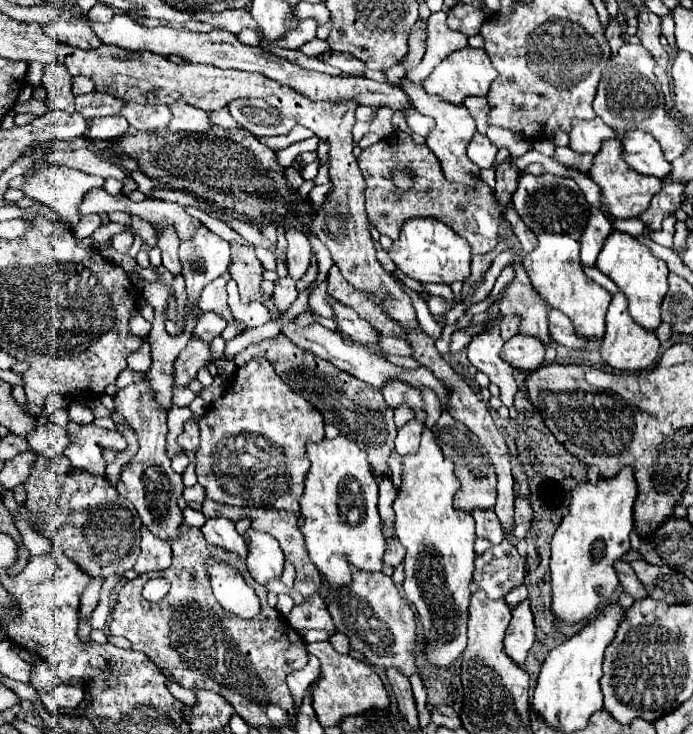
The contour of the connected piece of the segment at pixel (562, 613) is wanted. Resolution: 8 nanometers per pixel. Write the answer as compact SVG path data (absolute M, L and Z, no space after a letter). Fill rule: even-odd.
M622 469L612 479L600 479L598 485L584 483L572 491L568 515L552 537L552 611L564 623L580 623L600 609L618 587L614 561L630 549L630 531L634 529L632 507L636 499L636 481L632 469Z

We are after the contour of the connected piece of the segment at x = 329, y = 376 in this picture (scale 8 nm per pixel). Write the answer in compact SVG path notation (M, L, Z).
M278 335L274 339L266 339L246 347L242 353L234 357L234 363L242 367L244 361L248 361L250 357L266 357L274 365L274 369L278 369L278 373L286 373L286 381L290 383L290 387L296 393L302 393L302 397L310 399L310 403L314 403L316 409L324 415L326 423L336 425L342 435L348 435L352 441L360 445L360 449L368 453L368 461L376 479L390 475L388 459L394 451L396 425L392 407L384 401L380 389L374 389L364 381L358 381L358 377L350 377L350 373L340 371L338 367L330 365L314 353L298 349L298 345L294 345L286 335Z

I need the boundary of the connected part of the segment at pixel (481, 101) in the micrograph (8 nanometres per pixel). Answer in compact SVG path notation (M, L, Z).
M464 97L462 105L470 111L470 115L474 117L476 125L478 125L478 133L486 133L488 125L486 125L486 113L488 113L488 103L484 97Z

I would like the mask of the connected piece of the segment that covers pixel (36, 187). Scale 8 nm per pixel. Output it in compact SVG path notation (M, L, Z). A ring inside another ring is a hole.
M36 153L36 173L28 177L26 185L22 187L22 191L36 199L38 203L42 205L48 205L50 209L58 211L60 217L68 223L68 225L78 225L78 221L82 219L80 213L78 213L78 207L82 205L86 193L92 189L92 187L102 187L104 185L104 179L98 177L98 175L88 175L88 173L82 173L78 169L70 169L70 167L64 167L64 165L42 165L42 157L44 153Z

